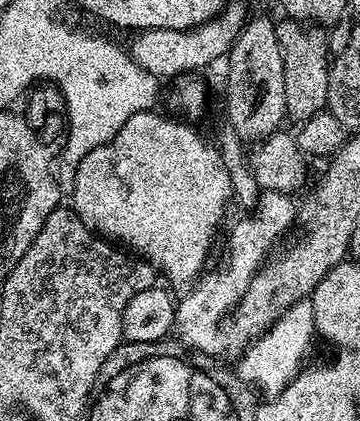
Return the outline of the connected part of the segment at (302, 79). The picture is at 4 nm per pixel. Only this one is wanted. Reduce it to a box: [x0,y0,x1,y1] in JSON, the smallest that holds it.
[274,19,332,122]

